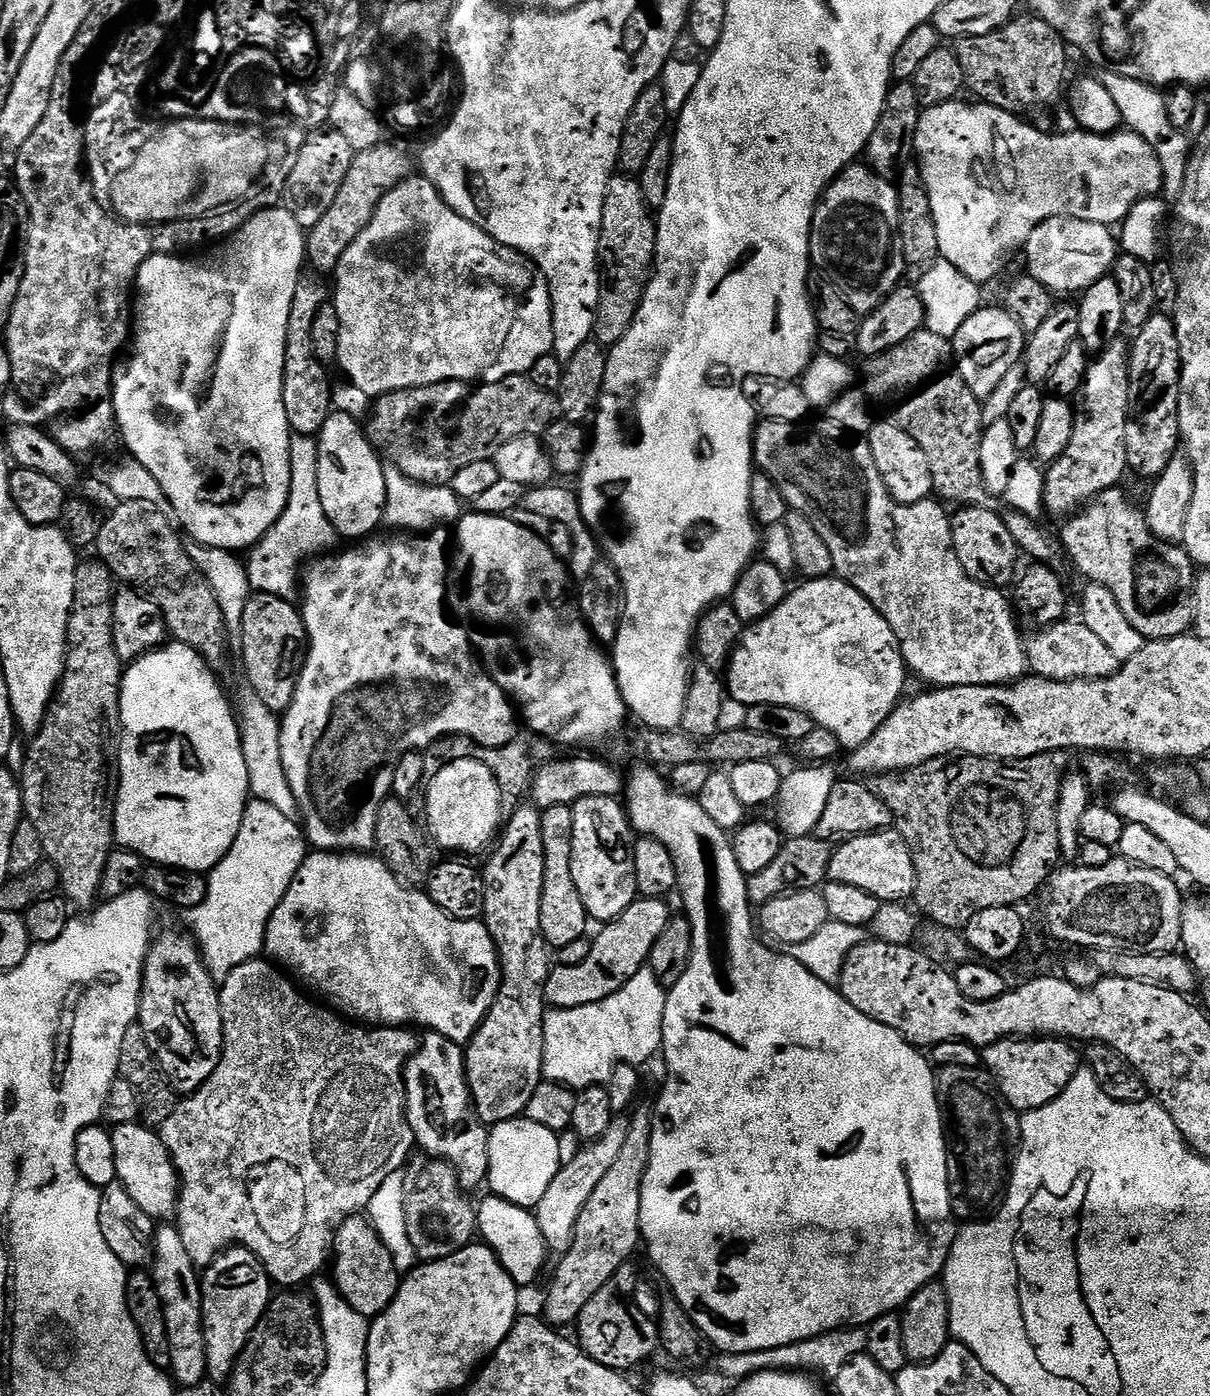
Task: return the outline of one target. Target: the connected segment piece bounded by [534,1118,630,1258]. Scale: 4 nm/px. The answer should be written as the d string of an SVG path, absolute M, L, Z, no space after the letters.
M624 1118L613 1119L610 1130L606 1130L602 1138L591 1141L590 1146L581 1147L584 1149L569 1164L567 1161L560 1167L554 1182L550 1182L546 1194L542 1194L542 1198L536 1203L534 1215L538 1222L538 1230L542 1230L542 1238L548 1247L549 1257L559 1258L570 1250L574 1242L574 1230L578 1226L578 1214L582 1214L582 1206L590 1202L590 1194L594 1194L598 1182L602 1182L602 1177L614 1166L622 1145L626 1143L629 1127L627 1119L625 1121Z

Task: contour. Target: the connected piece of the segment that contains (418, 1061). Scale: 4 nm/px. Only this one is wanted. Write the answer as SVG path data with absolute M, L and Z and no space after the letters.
M429 1031L419 1041L416 1053L404 1067L404 1095L408 1102L408 1121L416 1144L436 1160L445 1160L460 1179L460 1185L472 1190L488 1179L489 1129L476 1116L468 1075L464 1069L465 1049L442 1034Z

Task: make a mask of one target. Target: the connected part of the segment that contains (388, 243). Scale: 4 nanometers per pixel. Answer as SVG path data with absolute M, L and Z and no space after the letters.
M413 174L385 194L373 220L346 248L334 271L334 278L334 303L338 310L338 322L342 322L342 330L338 334L338 368L348 375L353 389L364 391L368 397L385 396L407 388L444 384L448 380L493 384L508 376L528 374L538 359L552 351L552 299L540 269L521 252L502 246L502 242L490 238L490 234L474 226L474 222L466 222L466 218L453 210L439 190L429 180L425 180L423 175Z

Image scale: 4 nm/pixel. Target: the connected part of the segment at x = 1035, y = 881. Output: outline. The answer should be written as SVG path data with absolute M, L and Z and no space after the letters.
M1044 752L1040 756L1031 756L1025 760L1011 762L987 760L981 756L961 756L959 754L951 758L939 756L937 760L926 762L922 766L907 768L904 772L888 772L884 776L873 776L867 781L868 789L874 794L878 794L878 798L882 798L882 802L886 802L886 806L890 806L895 831L900 833L900 836L906 842L906 846L910 846L910 854L916 871L914 901L916 900L917 905L915 904L915 907L925 917L928 915L932 919L929 921L935 927L962 930L968 925L970 918L974 918L974 914L982 914L982 910L1020 906L1023 900L1030 899L1036 891L1039 893L1047 885L1052 873L1057 871L1062 860L1056 811L1060 802L1060 788L1066 775L1064 758L1063 755L1054 752Z

